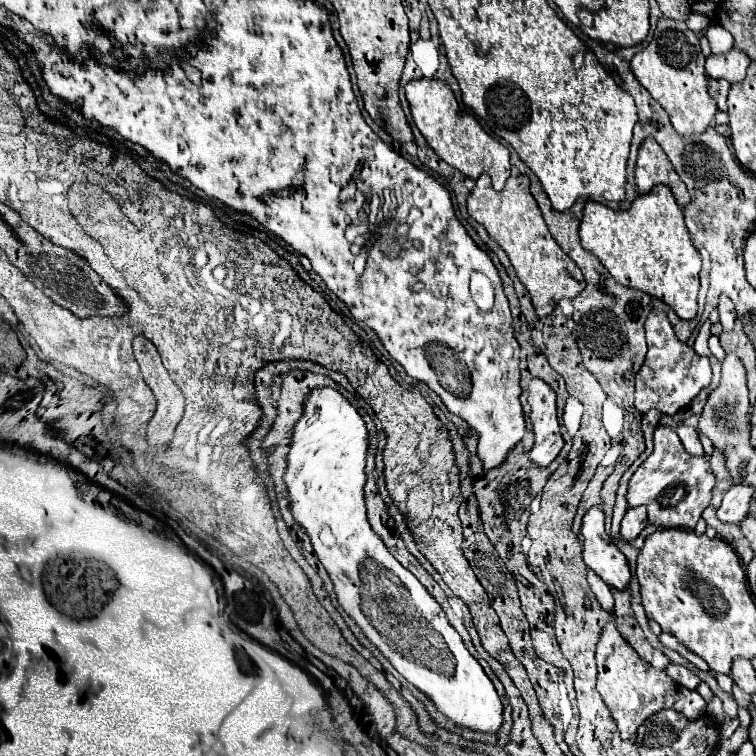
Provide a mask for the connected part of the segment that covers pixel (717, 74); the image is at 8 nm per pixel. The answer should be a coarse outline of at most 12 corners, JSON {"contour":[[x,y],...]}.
{"contour":[[737,48],[711,54],[707,74],[741,82],[751,60]]}

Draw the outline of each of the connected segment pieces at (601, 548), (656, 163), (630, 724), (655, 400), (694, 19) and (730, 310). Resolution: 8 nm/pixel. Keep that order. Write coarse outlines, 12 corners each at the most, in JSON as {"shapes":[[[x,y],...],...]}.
{"shapes":[[[593,506],[583,518],[583,560],[609,586],[627,590],[625,554]],[[653,138],[639,146],[635,184],[647,194],[655,184],[671,188],[683,208],[691,196]],[[613,622],[597,644],[597,692],[623,740],[653,712],[705,714],[695,690],[637,656]],[[665,312],[645,320],[639,412],[675,414],[711,380],[709,358],[681,344]],[[696,12],[686,20],[692,31],[707,30],[713,22]],[[719,296],[719,322],[733,330],[737,312],[729,296]]]}

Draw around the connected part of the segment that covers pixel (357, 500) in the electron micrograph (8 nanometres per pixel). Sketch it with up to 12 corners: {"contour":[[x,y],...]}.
{"contour":[[305,400],[285,484],[339,604],[459,726],[503,704],[367,520],[367,428]]}

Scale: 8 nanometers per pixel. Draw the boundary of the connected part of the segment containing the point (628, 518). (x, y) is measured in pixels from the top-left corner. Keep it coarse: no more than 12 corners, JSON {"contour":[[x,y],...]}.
{"contour":[[629,508],[621,522],[623,540],[631,542],[647,526],[647,508]]}

